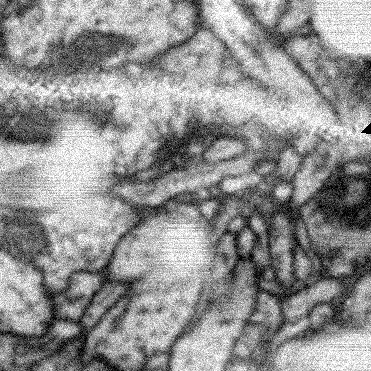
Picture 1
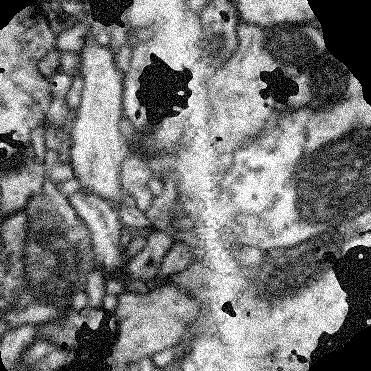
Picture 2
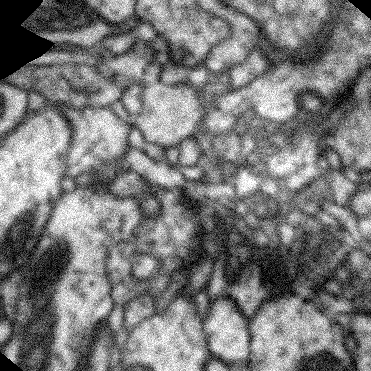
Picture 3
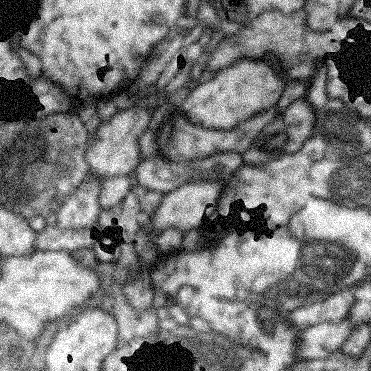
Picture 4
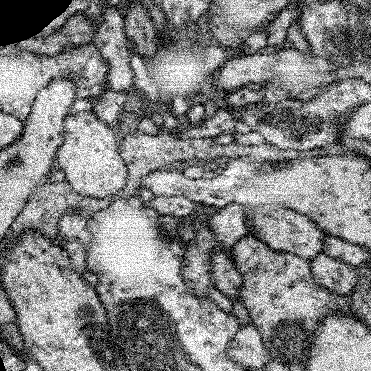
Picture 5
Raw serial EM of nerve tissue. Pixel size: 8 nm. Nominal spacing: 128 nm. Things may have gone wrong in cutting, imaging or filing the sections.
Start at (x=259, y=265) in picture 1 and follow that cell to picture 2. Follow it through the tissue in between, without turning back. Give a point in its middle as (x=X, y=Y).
(x=133, y=217)

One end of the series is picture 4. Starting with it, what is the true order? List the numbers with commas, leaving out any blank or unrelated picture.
4, 2, 1, 5, 3

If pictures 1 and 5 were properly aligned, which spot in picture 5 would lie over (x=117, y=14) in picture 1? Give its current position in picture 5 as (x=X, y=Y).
(x=40, y=290)

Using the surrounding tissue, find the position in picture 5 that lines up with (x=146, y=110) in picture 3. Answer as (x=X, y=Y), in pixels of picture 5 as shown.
(x=80, y=189)

